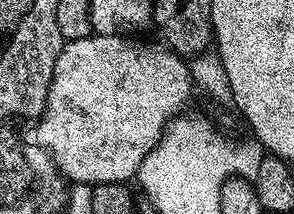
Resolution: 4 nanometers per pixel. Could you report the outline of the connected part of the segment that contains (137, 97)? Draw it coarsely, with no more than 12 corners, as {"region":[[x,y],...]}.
{"region":[[64,44],[39,129],[68,182],[130,182],[190,103],[166,44]]}

